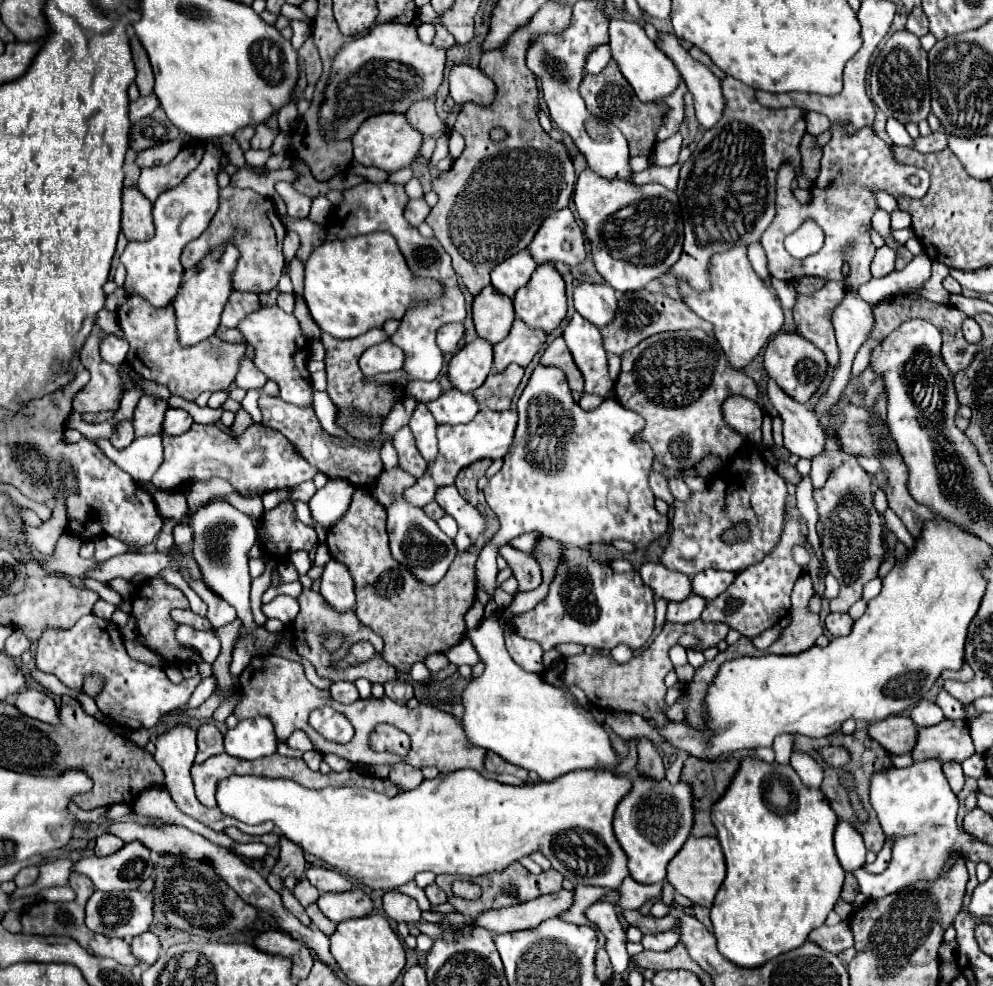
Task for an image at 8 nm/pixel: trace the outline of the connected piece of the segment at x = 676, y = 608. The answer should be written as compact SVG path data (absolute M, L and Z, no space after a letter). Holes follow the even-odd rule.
M690 594L682 602L670 602L668 616L666 616L668 622L664 624L662 632L656 636L656 640L646 650L642 650L638 656L634 656L628 664L618 664L612 660L612 656L578 654L578 656L562 658L556 664L556 668L546 670L542 676L546 682L550 682L554 686L562 686L562 688L578 686L580 690L584 690L584 694L588 696L592 706L598 706L606 712L612 712L612 710L614 712L634 712L644 718L652 718L662 726L666 722L666 716L660 712L660 706L664 706L664 694L666 694L664 676L670 670L668 650L674 644L678 644L678 638L684 632L700 638L700 646L696 650L706 650L708 646L716 646L720 640L724 640L724 636L730 630L726 624L708 624L702 620L696 620L696 618L700 618L704 606L706 606L706 600L696 594ZM672 622L680 622L680 624L672 624Z

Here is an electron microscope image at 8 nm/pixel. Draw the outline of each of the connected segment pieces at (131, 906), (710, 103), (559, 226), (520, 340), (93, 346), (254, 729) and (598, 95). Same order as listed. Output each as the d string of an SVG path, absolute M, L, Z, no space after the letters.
M96 890L88 904L86 904L86 926L104 936L116 936L116 938L134 938L144 934L152 924L152 906L154 896L152 892L144 890L128 890L128 892L100 892Z
M658 34L660 50L674 60L680 74L684 76L688 90L694 96L696 118L706 130L712 128L724 112L724 96L720 80L700 62L696 62L670 34Z
M562 208L542 222L530 244L530 254L536 264L562 262L576 266L586 258L584 234L570 208Z
M516 318L510 334L502 342L494 344L494 370L502 372L512 362L528 366L544 342L546 342L544 330L530 328L520 318Z
M98 330L92 332L88 342L84 344L84 366L90 372L90 382L76 394L74 412L116 412L120 408L120 400L126 392L126 382L120 378L118 368L104 362L100 356L100 342L102 336Z
M266 718L240 720L236 728L228 728L224 734L224 748L230 756L242 760L256 760L276 752L278 738Z
M610 62L600 74L586 74L580 84L580 94L588 106L588 112L612 122L628 140L630 156L648 156L654 146L654 132L660 126L660 118L666 112L662 104L644 104L632 92L632 86L624 80L622 72L614 62Z

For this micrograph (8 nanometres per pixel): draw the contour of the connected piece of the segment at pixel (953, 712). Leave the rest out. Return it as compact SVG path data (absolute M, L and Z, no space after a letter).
M944 688L940 690L940 694L938 694L938 698L936 698L936 704L942 708L942 712L944 712L944 716L946 718L958 718L958 720L966 720L966 714L964 714L964 706L954 698L954 696L950 696Z

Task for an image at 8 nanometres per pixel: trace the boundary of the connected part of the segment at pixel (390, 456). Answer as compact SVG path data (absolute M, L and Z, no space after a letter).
M392 442L384 444L380 456L382 456L382 462L384 462L384 470L390 470L390 468L398 466L398 454L396 454L396 448L392 446Z

